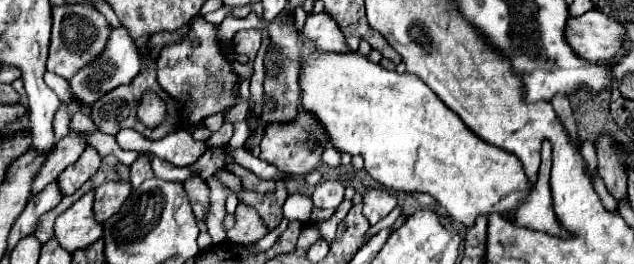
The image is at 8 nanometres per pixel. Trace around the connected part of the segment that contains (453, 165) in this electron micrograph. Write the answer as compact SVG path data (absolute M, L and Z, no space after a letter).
M304 41L302 45L302 67L300 67L300 101L306 113L314 115L324 127L330 143L348 155L362 155L366 171L372 179L382 183L392 191L418 191L432 195L450 217L460 221L466 227L472 227L478 215L490 213L508 213L516 225L528 227L534 231L544 231L552 235L566 233L562 231L554 211L552 211L552 193L550 193L550 143L544 143L542 149L542 165L538 173L538 181L534 187L528 187L528 179L520 161L506 151L484 143L476 137L462 119L444 107L436 95L432 95L430 87L424 87L416 75L388 71L378 63L372 63L368 57L360 53L332 53L332 51L316 51L312 41Z

